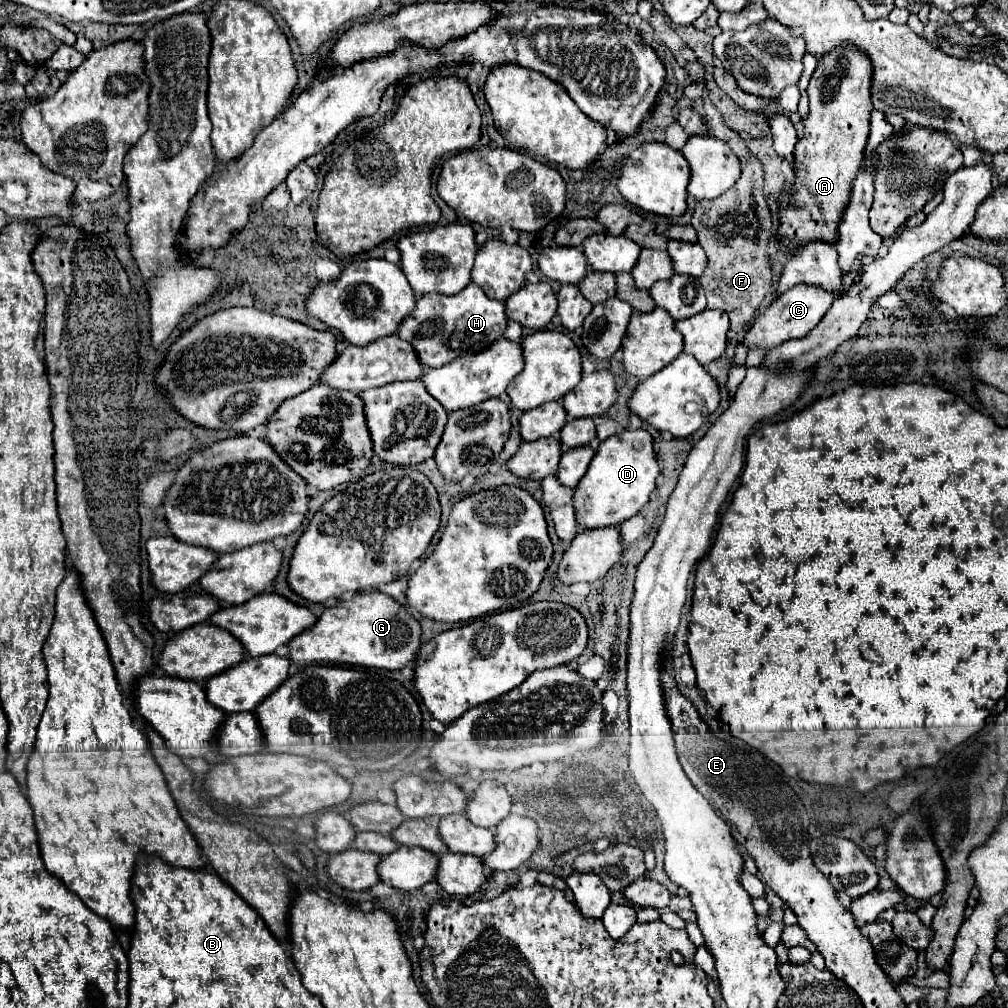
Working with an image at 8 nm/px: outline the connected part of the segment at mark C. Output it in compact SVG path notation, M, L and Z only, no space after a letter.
M796 284L790 290L786 290L778 300L774 300L764 314L756 318L754 326L744 334L742 342L746 342L750 348L760 346L772 350L788 340L804 338L822 320L822 316L828 312L828 308L836 298L838 292L828 292L822 290L820 286L810 286L810 284Z

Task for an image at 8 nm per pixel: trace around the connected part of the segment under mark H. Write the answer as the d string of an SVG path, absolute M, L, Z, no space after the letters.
M470 284L454 296L424 294L416 302L416 310L400 324L398 336L414 346L424 366L440 368L444 364L450 364L458 356L478 354L486 350L492 342L504 336L506 326L506 306L498 300L488 298L484 290L480 290L480 286Z

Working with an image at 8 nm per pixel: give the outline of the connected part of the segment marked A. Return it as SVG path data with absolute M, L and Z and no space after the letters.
M838 46L832 50L832 54L824 54L824 58L818 60L818 66L810 78L808 84L808 98L810 98L810 114L804 122L804 140L796 144L796 182L794 190L788 190L780 198L780 238L788 242L790 246L794 242L810 242L810 240L826 240L834 242L838 222L842 218L842 212L848 204L850 186L856 178L862 158L864 158L864 146L868 140L868 122L872 112L872 64L868 62L868 54L862 50L852 50L852 46Z

